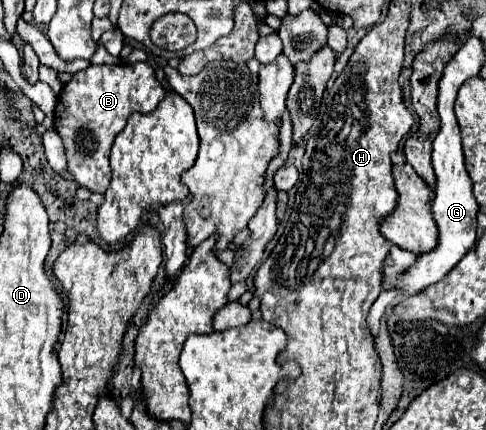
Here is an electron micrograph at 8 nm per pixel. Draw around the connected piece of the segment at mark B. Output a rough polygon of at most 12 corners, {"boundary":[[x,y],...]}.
{"boundary":[[149,63],[89,65],[55,107],[73,179],[111,183],[133,113],[165,99]]}

